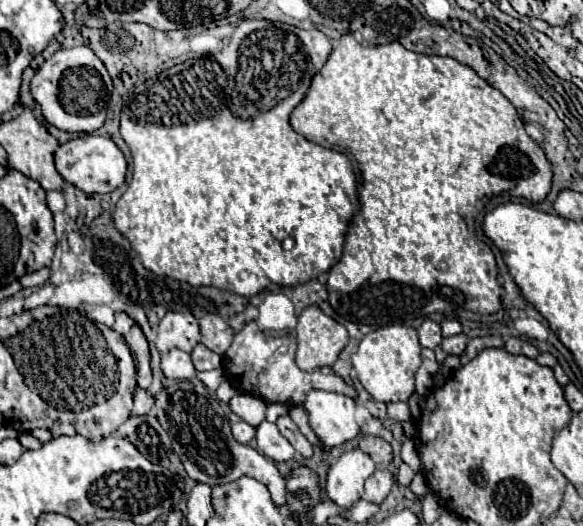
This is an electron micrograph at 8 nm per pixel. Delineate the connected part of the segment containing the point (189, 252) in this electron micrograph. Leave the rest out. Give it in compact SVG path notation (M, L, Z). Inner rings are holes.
M245 19L237 25L231 43L221 53L203 55L179 63L171 69L165 69L155 79L147 79L135 89L131 101L121 111L121 127L119 127L121 137L131 149L133 179L123 197L115 205L113 221L117 231L133 245L133 251L139 255L145 269L195 287L209 285L217 289L229 289L229 293L251 297L265 291L269 285L293 287L307 283L311 279L319 279L317 275L327 273L341 259L347 223L355 215L355 211L359 211L355 173L351 169L349 159L343 153L307 141L305 137L295 133L293 127L289 125L291 111L305 97L311 77L325 65L331 47L333 47L331 41L319 29L305 31L285 23L273 23L265 19Z

